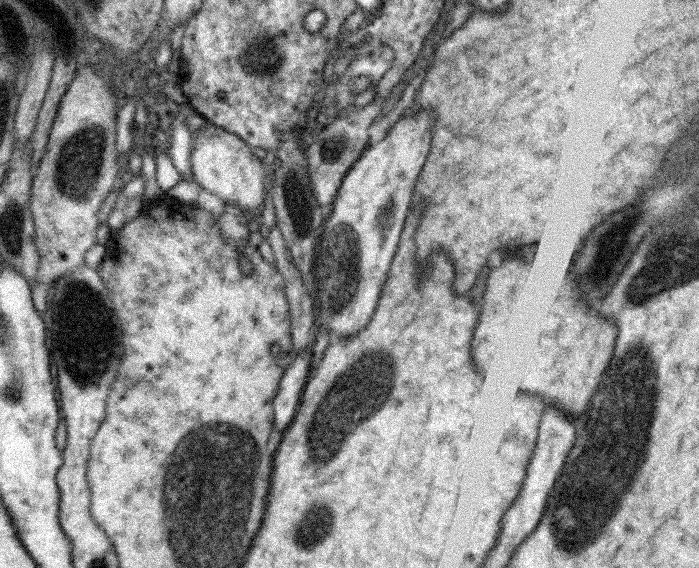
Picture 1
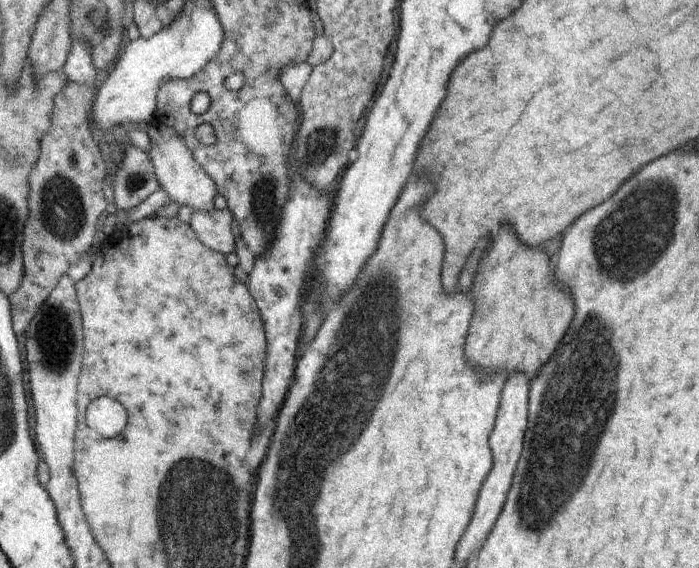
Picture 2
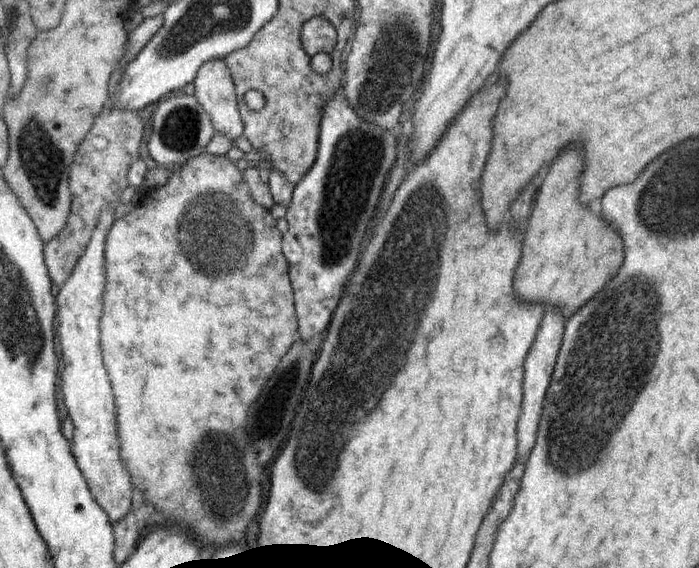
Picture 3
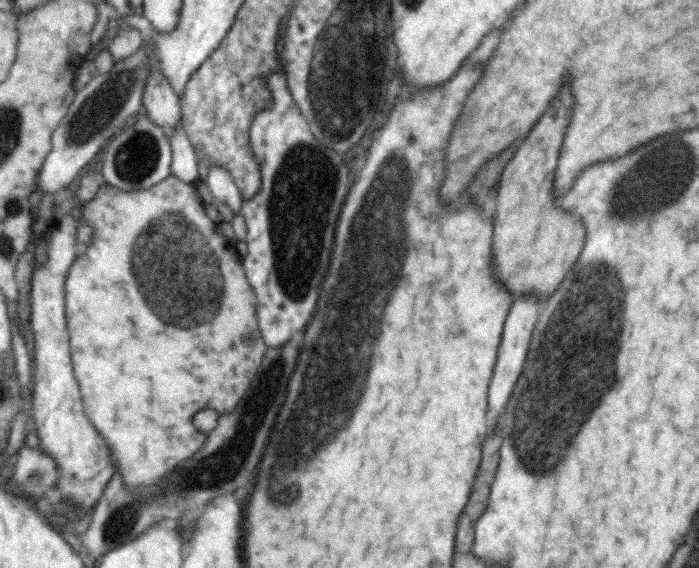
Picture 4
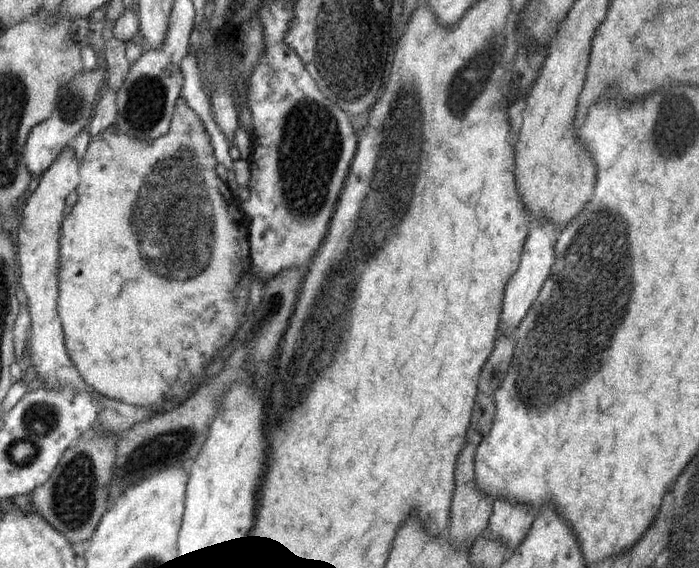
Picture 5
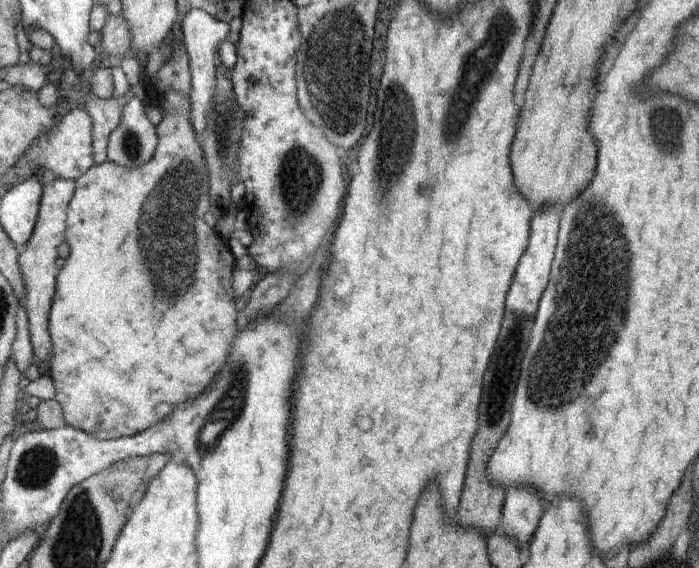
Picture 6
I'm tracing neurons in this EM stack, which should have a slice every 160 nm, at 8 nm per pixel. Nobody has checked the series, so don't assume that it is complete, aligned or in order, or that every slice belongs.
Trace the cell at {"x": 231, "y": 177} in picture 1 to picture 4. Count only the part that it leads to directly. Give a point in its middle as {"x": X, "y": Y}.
{"x": 162, "y": 106}

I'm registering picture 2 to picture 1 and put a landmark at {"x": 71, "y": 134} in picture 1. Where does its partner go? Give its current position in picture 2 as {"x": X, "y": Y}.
{"x": 48, "y": 176}

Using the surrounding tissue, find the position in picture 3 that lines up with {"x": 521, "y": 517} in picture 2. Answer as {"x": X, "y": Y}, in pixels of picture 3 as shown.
{"x": 547, "y": 494}

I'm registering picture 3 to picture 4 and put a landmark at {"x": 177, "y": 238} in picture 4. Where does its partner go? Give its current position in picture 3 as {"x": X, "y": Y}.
{"x": 219, "y": 200}

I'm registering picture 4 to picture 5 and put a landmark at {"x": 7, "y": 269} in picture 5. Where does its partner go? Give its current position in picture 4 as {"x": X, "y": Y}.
{"x": 15, "y": 316}

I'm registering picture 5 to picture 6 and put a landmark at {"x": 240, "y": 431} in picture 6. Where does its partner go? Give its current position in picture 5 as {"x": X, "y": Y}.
{"x": 238, "y": 390}

